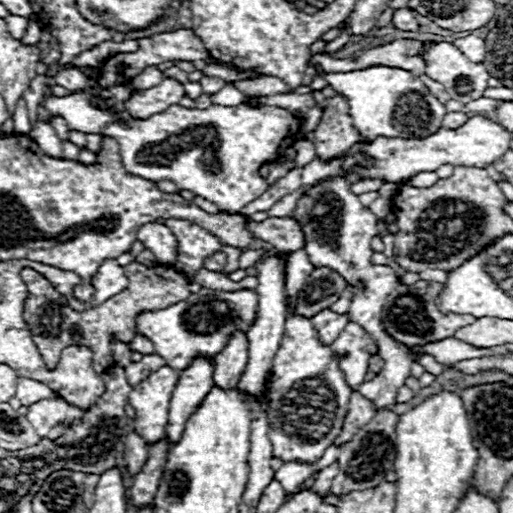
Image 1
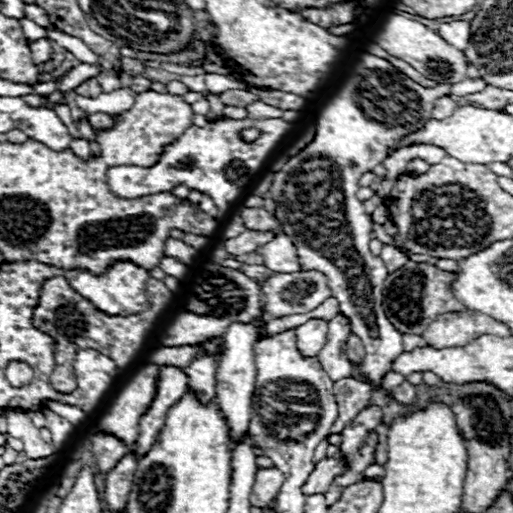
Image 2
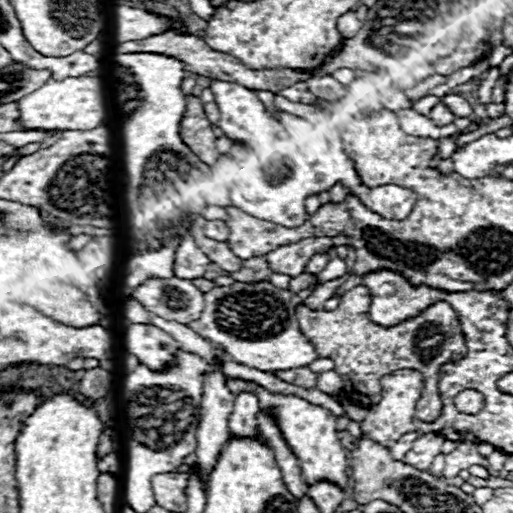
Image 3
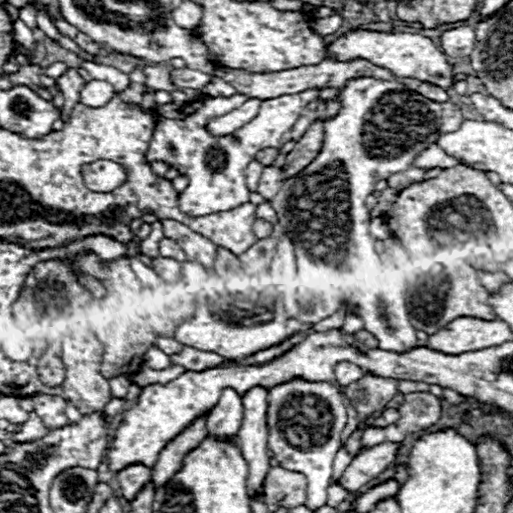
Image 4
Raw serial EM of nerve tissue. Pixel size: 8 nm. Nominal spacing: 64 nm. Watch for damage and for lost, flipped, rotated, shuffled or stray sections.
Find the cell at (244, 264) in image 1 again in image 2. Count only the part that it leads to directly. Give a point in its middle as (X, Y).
(240, 246)

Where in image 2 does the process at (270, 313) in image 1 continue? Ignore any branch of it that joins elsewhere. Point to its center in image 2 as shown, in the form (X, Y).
(236, 382)

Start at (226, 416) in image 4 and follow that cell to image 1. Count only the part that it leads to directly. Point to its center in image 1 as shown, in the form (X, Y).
(230, 364)

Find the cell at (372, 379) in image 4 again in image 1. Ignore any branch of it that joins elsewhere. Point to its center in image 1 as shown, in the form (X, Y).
(362, 410)

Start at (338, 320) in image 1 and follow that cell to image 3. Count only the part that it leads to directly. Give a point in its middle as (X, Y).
(152, 345)

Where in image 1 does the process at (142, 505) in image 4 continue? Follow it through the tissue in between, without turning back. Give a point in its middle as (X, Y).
(143, 493)

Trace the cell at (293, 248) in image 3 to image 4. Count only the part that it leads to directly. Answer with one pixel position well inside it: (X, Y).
(199, 249)

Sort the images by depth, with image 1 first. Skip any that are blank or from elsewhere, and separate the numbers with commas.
1, 2, 3, 4

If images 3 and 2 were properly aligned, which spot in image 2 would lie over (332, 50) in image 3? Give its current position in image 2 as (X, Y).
(226, 58)

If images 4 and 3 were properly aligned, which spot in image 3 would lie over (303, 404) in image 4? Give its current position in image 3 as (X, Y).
(167, 403)

